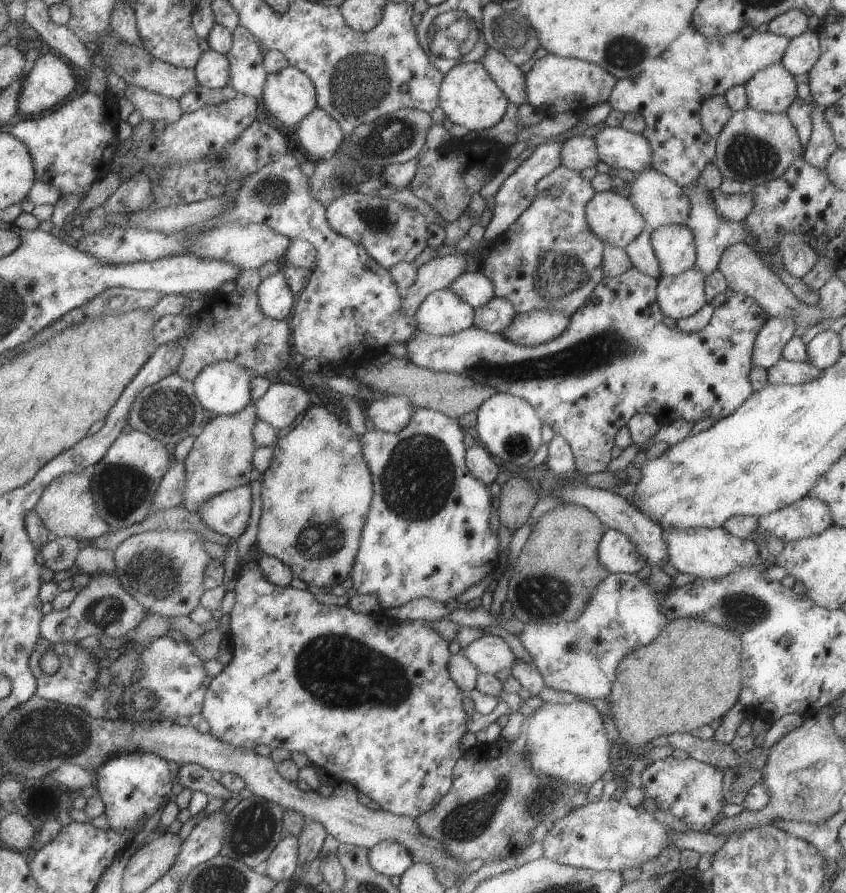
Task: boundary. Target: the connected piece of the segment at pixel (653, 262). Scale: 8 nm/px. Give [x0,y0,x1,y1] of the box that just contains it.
[624,226,662,279]

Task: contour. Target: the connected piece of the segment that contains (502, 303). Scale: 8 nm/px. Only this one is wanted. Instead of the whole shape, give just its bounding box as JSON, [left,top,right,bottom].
[472,296,514,334]

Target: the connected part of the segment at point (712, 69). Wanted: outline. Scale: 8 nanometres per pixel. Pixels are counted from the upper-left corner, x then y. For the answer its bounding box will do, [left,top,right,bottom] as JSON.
[608,22,789,190]

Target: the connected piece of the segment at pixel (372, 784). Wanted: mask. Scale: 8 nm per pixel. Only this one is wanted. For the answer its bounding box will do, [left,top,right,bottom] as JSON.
[200,544,467,819]

